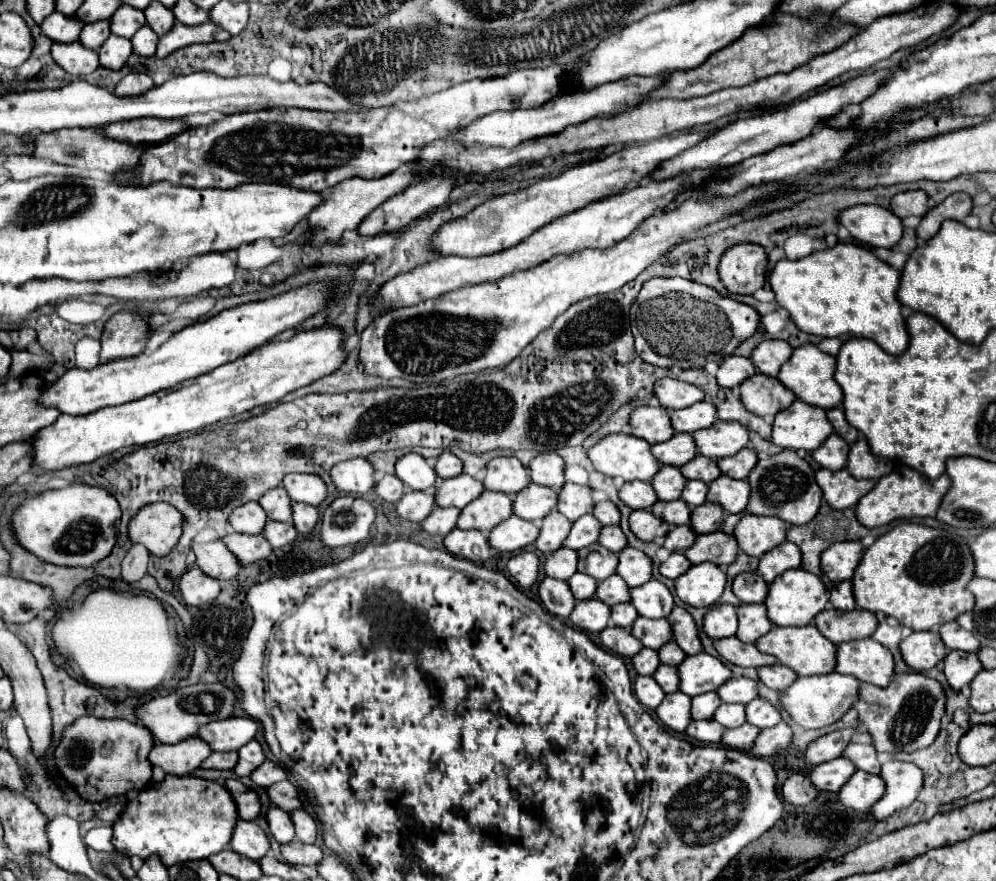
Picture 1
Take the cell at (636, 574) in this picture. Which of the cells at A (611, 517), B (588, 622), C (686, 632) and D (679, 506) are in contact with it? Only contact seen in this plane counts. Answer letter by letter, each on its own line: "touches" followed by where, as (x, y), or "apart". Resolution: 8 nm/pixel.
A: apart
B: apart
C: apart
D: apart

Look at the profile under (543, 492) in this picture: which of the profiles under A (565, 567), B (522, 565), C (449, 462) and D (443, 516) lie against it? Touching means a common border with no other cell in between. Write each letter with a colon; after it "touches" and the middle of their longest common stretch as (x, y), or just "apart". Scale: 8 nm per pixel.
A: apart
B: apart
C: apart
D: apart

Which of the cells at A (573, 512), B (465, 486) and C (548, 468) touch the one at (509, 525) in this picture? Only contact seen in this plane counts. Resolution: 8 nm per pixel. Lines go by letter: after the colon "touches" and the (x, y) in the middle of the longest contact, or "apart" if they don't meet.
A: apart
B: apart
C: apart

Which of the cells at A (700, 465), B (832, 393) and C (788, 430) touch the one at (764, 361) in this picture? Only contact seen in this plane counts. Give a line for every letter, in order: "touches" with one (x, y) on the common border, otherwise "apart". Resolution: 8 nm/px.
A: apart
B: touches (784, 363)
C: apart

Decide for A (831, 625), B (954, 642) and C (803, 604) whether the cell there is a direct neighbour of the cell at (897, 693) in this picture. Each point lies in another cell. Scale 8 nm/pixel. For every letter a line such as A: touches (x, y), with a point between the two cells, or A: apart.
A: apart
B: apart
C: apart

